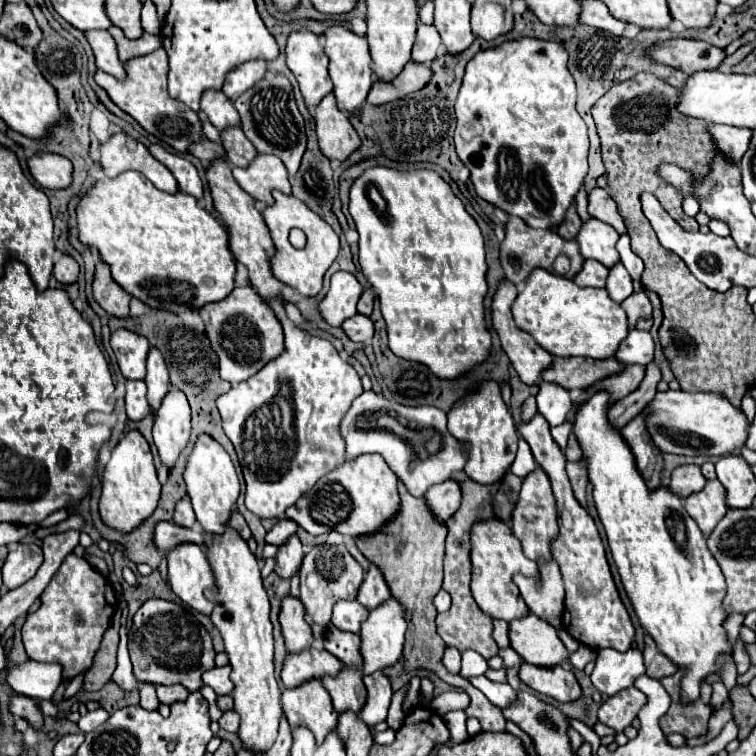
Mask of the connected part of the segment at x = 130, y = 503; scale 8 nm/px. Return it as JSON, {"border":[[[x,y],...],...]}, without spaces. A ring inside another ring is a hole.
{"border":[[[128,430],[112,450],[112,456],[104,470],[102,496],[100,496],[102,520],[104,524],[120,532],[130,532],[154,512],[158,498],[160,498],[160,482],[156,476],[150,444],[140,434],[140,430]]]}

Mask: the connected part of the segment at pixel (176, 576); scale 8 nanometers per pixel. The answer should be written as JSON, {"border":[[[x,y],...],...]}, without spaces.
{"border":[[[184,542],[166,554],[168,560],[168,584],[172,592],[188,606],[210,614],[212,602],[204,598],[206,588],[214,588],[212,572],[206,562],[202,546]]]}

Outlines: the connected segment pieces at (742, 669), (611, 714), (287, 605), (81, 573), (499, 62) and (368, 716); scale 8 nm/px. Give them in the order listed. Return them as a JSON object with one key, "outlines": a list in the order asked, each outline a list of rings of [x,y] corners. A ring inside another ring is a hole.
{"outlines":[[[[737,638],[737,644],[733,651],[734,660],[736,660],[736,666],[738,666],[738,674],[746,673],[748,670],[748,655],[744,648],[744,642],[741,638]]],[[[634,686],[620,690],[616,696],[608,698],[600,710],[598,710],[598,720],[610,728],[614,728],[614,732],[622,732],[626,726],[632,724],[632,720],[636,718],[636,714],[640,712],[640,708],[646,704],[646,694],[642,694],[640,690],[636,690]]],[[[284,598],[282,610],[280,610],[280,624],[282,624],[282,636],[286,640],[286,650],[290,654],[298,654],[312,646],[314,634],[310,624],[304,620],[304,606],[298,598]]],[[[70,552],[40,600],[42,606],[34,614],[28,614],[22,626],[22,640],[28,656],[38,662],[60,662],[64,666],[64,678],[74,678],[76,674],[86,672],[92,666],[102,634],[110,626],[110,618],[118,604],[110,580],[92,568],[86,558]]],[[[518,38],[478,52],[468,64],[456,100],[456,152],[470,168],[480,198],[520,216],[532,228],[556,228],[588,172],[586,124],[576,112],[576,84],[566,68],[568,52],[560,42]]],[[[372,672],[364,676],[364,684],[368,688],[368,700],[366,706],[360,712],[360,718],[368,724],[368,726],[376,726],[378,722],[386,720],[386,712],[390,708],[390,700],[392,700],[392,684],[390,678],[384,672]]]]}

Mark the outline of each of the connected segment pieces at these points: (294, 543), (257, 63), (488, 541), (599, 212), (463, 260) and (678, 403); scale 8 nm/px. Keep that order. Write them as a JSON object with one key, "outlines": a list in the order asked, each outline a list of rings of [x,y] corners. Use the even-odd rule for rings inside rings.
{"outlines":[[[[290,536],[280,546],[280,552],[276,554],[276,568],[274,568],[274,572],[282,580],[290,580],[298,572],[302,558],[304,558],[304,550],[302,550],[300,540],[296,536]]],[[[252,60],[248,64],[240,64],[240,68],[234,68],[228,74],[228,80],[224,82],[222,92],[230,98],[236,100],[242,96],[246,90],[254,88],[264,76],[266,76],[266,62],[264,60]]],[[[492,518],[480,522],[478,528],[472,528],[472,596],[482,612],[506,622],[514,622],[530,614],[530,608],[520,598],[520,592],[512,580],[514,574],[540,578],[538,564],[522,556],[520,542],[512,536],[510,526],[498,518]]],[[[592,188],[588,192],[588,212],[600,218],[602,222],[608,222],[610,226],[614,226],[620,234],[626,232],[626,226],[622,216],[618,214],[616,202],[610,198],[610,194],[604,188]]],[[[388,166],[366,168],[350,186],[348,210],[360,234],[360,266],[378,294],[392,352],[404,360],[426,364],[436,376],[444,378],[456,378],[480,364],[492,344],[482,306],[488,290],[484,238],[450,184],[428,168],[406,172]]],[[[682,390],[658,392],[644,410],[648,412],[648,432],[654,438],[654,444],[662,452],[672,454],[688,454],[688,456],[710,456],[720,458],[730,454],[746,444],[750,420],[746,414],[732,406],[732,402],[716,392],[698,392],[688,394]]]]}

